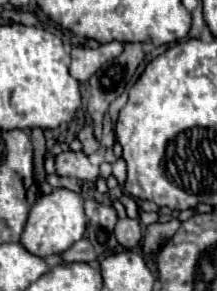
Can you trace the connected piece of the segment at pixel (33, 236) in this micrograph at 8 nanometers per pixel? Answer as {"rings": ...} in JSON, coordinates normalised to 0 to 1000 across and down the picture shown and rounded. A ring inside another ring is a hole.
{"rings":[[[244,653],[217,674],[189,674],[134,729],[134,756],[97,804],[97,838],[134,852],[161,880],[217,887],[235,873],[281,873],[327,852],[355,825],[382,818],[401,777],[401,749],[382,729],[382,680],[327,653]]]}

